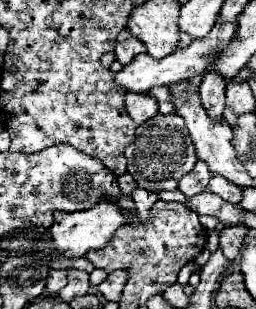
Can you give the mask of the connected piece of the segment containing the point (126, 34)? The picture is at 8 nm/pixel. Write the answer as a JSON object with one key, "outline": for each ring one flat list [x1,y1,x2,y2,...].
{"outline":[[127,28,123,32,119,32,119,38,117,38,117,46,115,46,115,58,125,66,129,64,135,56,143,54,145,52,145,44,135,38]]}

